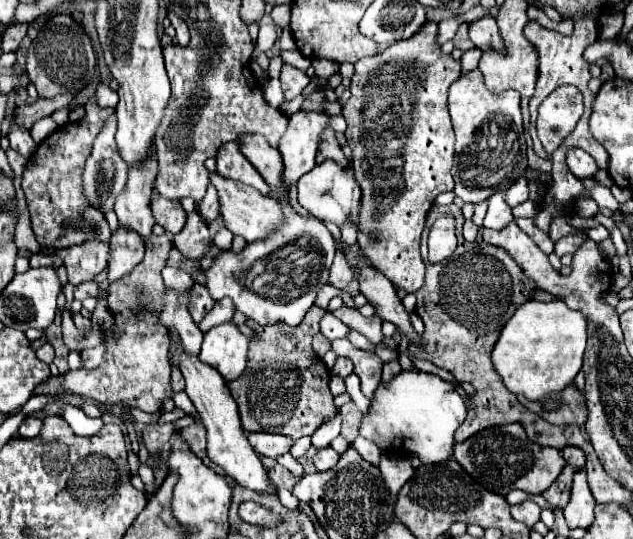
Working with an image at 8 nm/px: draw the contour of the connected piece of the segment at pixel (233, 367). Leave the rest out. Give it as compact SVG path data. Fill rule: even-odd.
M229 320L205 332L199 358L211 364L227 382L231 382L243 374L247 352L249 338L241 334L233 320Z

